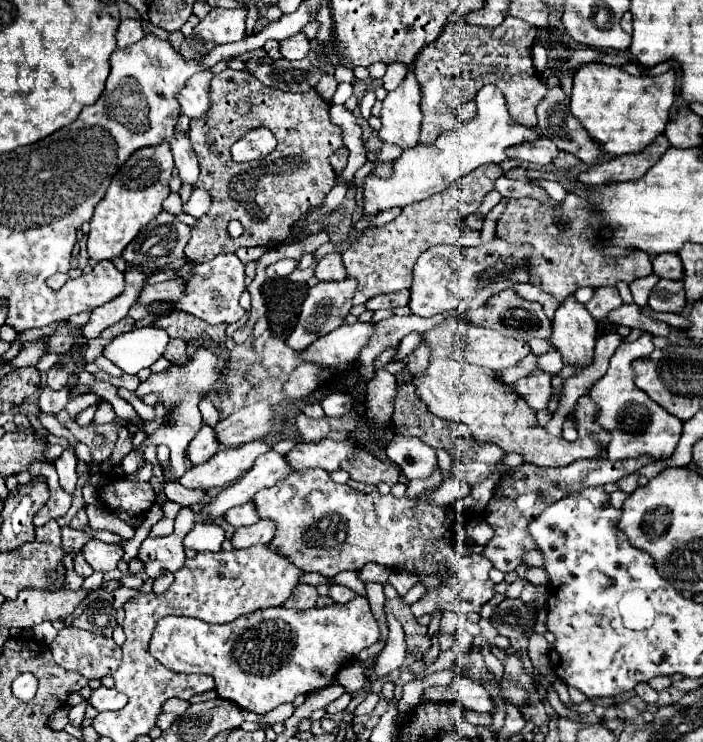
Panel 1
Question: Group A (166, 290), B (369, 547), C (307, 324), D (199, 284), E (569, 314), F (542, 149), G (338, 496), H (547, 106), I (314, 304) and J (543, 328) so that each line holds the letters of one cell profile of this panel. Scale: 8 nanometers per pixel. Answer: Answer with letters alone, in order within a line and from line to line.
A
B G
C I
D
E
F
H
J

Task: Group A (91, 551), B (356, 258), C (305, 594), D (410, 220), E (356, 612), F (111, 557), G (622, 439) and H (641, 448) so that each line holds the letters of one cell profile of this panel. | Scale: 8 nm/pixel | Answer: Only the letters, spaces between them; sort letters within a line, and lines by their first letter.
A F
B D
C
E
G H

